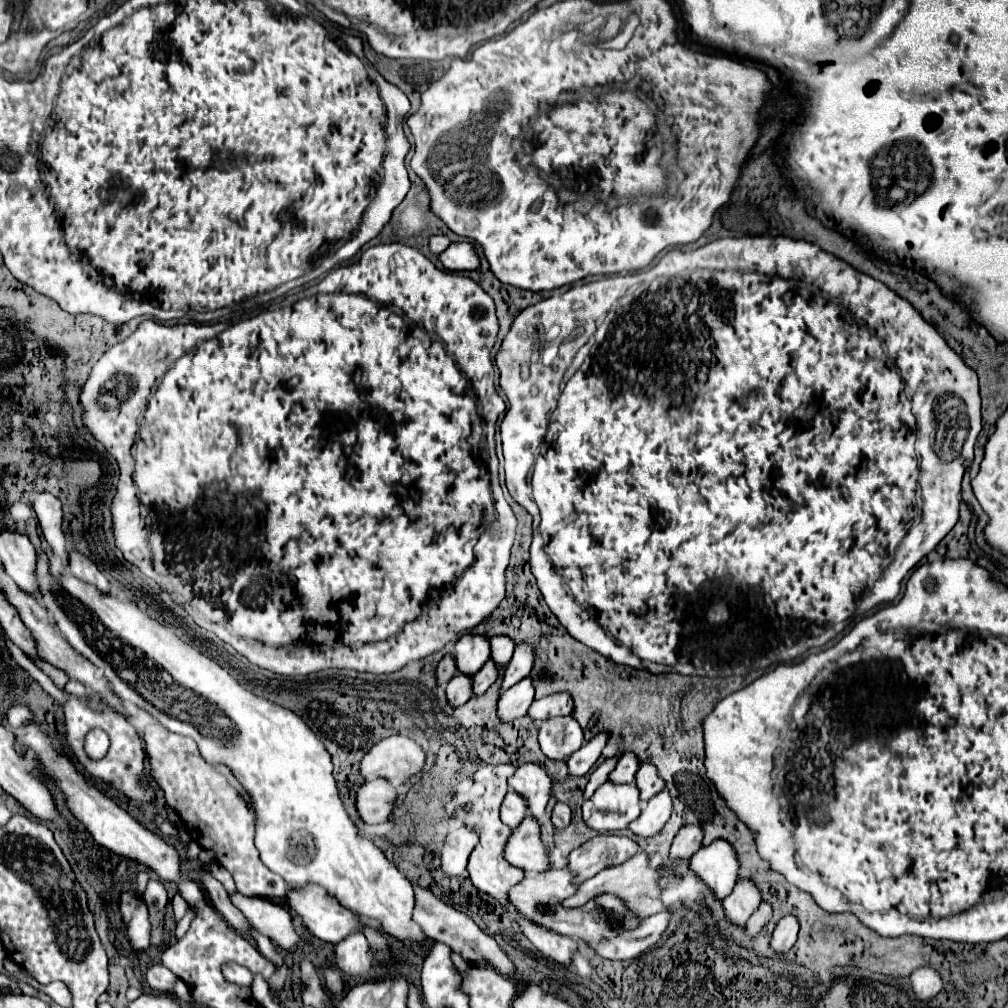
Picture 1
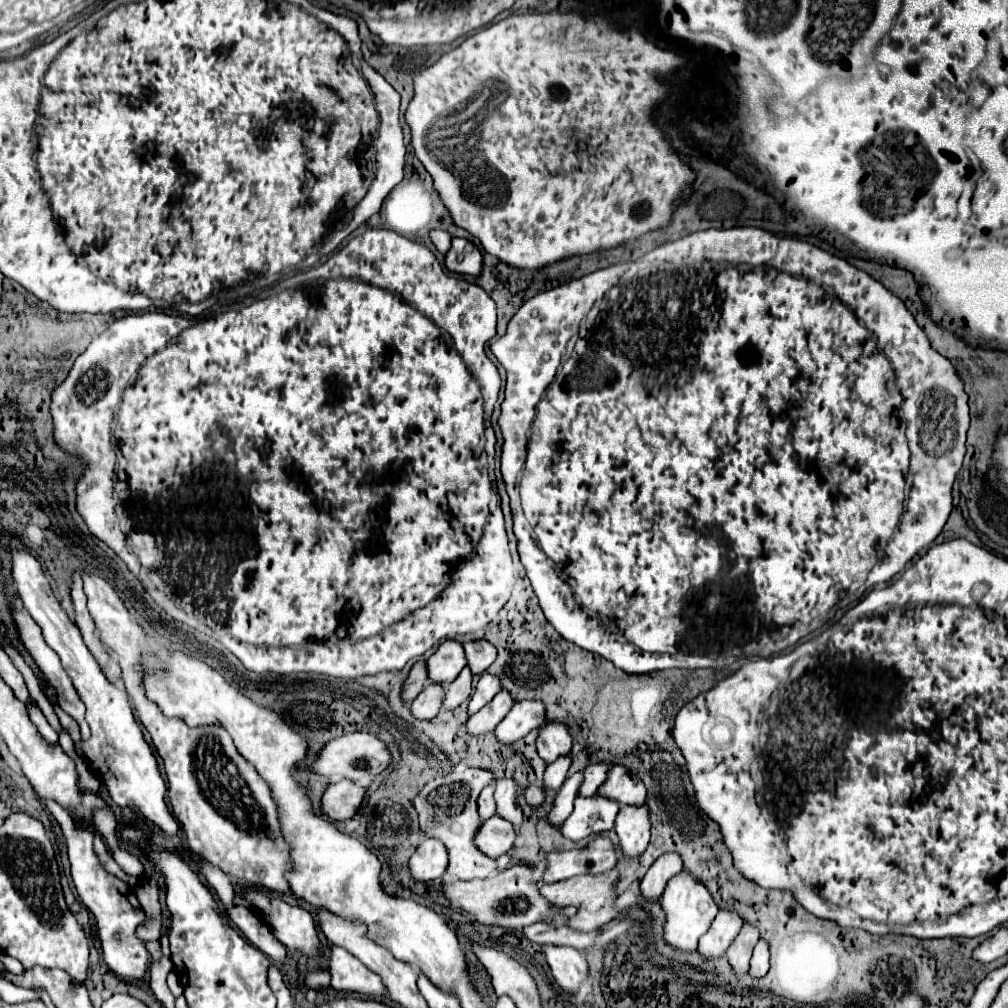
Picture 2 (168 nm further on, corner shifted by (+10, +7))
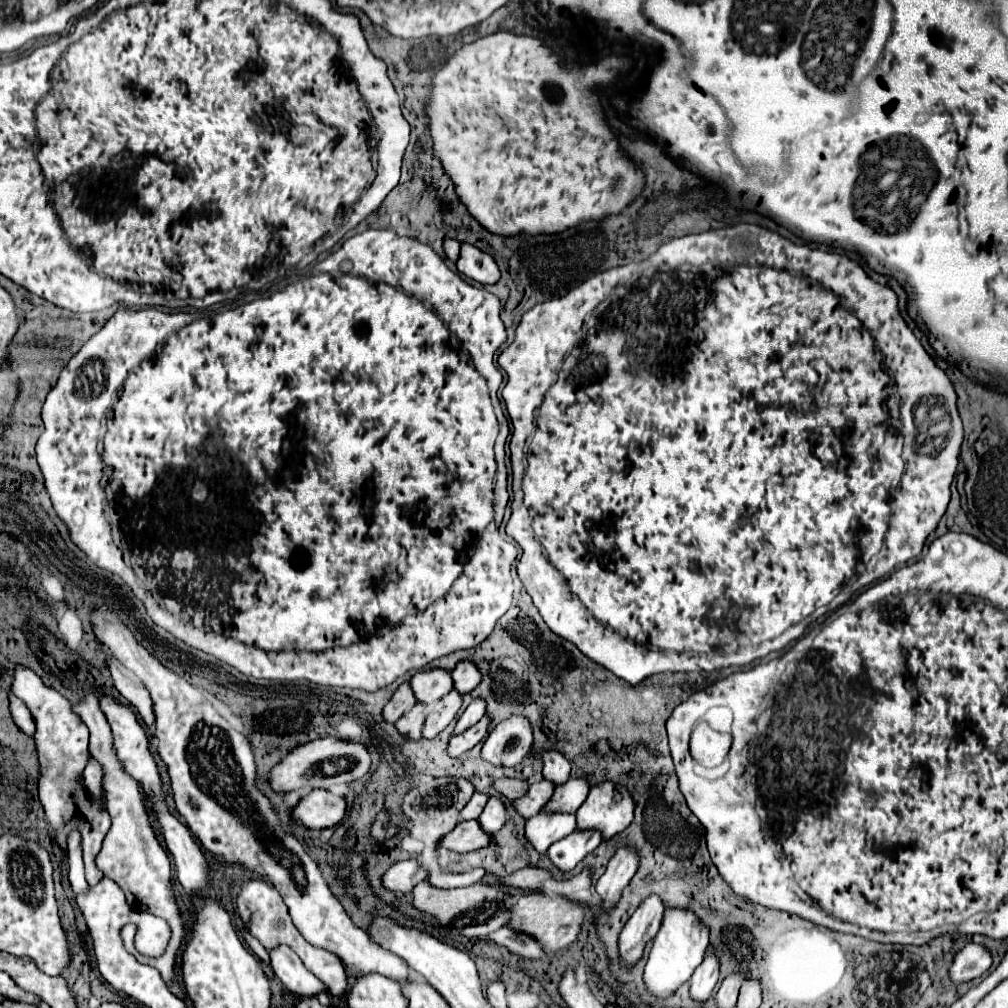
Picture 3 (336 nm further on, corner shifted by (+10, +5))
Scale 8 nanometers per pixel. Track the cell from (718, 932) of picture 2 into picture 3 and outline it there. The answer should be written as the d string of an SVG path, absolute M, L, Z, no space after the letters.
M705 955L703 963L695 969L695 973L691 977L691 987L689 987L691 999L697 1003L705 1003L711 997L711 991L713 991L717 979L719 979L717 959L713 959L713 955Z

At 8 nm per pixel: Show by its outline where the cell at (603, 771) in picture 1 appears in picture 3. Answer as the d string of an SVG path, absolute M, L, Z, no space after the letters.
M541 815L525 823L525 839L539 855L545 855L551 843L571 835L575 831L575 815Z

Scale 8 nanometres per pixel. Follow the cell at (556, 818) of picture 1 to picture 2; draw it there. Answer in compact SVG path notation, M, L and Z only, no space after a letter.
M527 787L527 789L525 789L525 799L527 799L529 805L539 807L539 805L543 805L543 801L545 801L545 791L539 789L539 787Z

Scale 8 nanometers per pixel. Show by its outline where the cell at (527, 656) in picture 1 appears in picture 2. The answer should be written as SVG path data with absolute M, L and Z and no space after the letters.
M485 673L485 677L481 675L481 679L475 687L475 695L469 701L469 715L477 713L483 705L487 705L499 691L501 691L501 679L497 675L487 675L487 673Z

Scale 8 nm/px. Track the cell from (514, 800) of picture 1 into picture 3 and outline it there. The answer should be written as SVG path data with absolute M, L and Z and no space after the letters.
M473 793L473 797L469 799L469 803L459 811L461 819L477 819L477 815L481 815L485 803L487 803L487 795L483 793Z

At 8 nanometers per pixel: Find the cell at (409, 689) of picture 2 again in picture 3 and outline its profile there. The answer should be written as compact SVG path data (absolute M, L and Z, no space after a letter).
M409 683L399 685L399 689L393 693L393 697L389 699L389 703L383 707L383 719L387 723L395 723L405 711L409 711L409 707L413 707L417 703L417 699L413 699L413 691L409 691Z

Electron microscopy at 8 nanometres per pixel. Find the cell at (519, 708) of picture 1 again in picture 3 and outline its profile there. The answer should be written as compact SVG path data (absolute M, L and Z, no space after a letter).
M485 715L479 723L475 723L473 727L469 727L465 733L451 737L451 741L449 741L449 745L447 745L447 753L449 753L451 757L459 757L461 753L465 753L465 751L469 751L471 747L475 747L475 745L485 737L487 725L489 725L489 717Z

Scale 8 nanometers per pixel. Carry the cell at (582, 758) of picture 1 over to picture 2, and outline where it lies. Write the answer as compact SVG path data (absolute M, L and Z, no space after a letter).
M563 755L559 757L555 763L547 765L547 771L545 771L545 785L547 787L553 787L553 789L559 789L567 777L567 771L571 767L571 757L569 755Z

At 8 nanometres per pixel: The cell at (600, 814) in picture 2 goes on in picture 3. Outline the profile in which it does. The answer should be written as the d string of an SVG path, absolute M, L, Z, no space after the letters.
M573 831L573 835L553 843L547 851L551 863L561 871L573 871L601 843L599 831Z

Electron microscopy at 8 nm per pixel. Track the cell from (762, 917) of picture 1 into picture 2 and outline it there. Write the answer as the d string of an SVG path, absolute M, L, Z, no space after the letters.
M745 923L739 931L739 935L733 939L731 947L727 949L727 957L729 963L733 965L735 973L745 973L749 969L749 959L751 959L751 951L755 947L759 939L759 929L753 923Z

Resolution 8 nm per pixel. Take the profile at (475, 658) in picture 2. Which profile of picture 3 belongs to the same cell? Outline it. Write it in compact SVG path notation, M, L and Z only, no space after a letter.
M461 661L451 671L451 679L453 679L453 689L457 689L459 695L467 695L477 687L477 683L481 681L481 675L479 675L477 667L473 667L473 663Z

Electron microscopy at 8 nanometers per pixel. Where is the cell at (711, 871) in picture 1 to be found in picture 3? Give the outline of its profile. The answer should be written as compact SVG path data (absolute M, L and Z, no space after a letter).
M667 911L663 915L663 923L661 923L657 937L653 939L655 943L649 953L649 961L645 965L645 973L643 973L645 989L657 999L669 999L685 981L691 979L693 971L701 965L705 957L705 949L709 945L707 939L709 937L707 937L705 927L701 927L701 923L693 919L693 913Z

